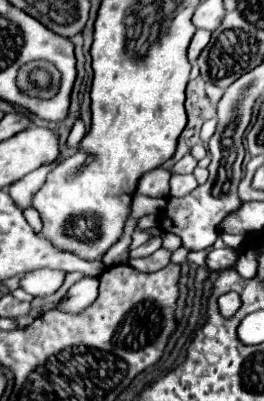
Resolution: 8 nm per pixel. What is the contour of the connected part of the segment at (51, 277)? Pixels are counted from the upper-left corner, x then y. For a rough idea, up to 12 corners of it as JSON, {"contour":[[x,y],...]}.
{"contour":[[34,270],[20,280],[32,296],[50,296],[64,282],[60,270]]}

